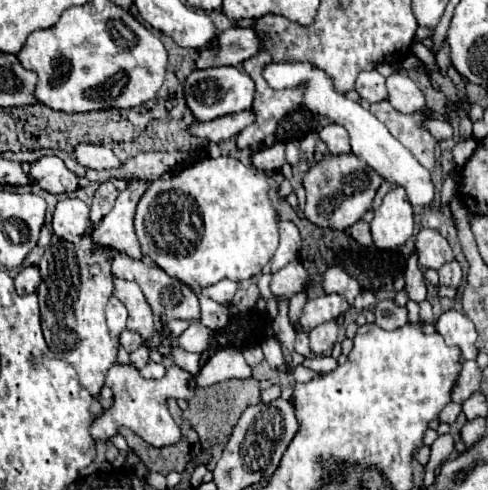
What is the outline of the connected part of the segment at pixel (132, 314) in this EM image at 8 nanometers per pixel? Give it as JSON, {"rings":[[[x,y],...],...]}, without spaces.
{"rings":[[[114,278],[114,296],[126,306],[128,310],[128,328],[148,340],[154,332],[154,314],[136,282]]]}

